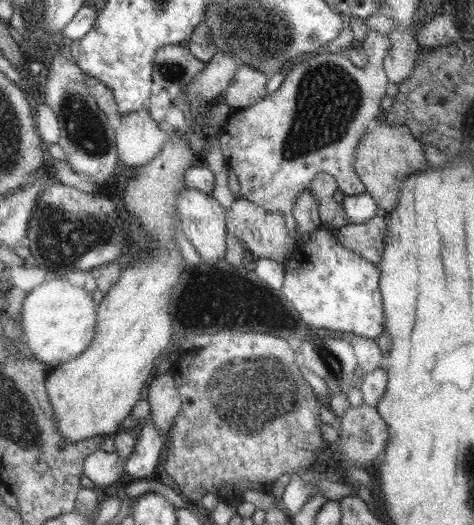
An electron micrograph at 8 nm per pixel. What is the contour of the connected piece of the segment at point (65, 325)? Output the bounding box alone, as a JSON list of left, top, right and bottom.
[18,276,96,367]

